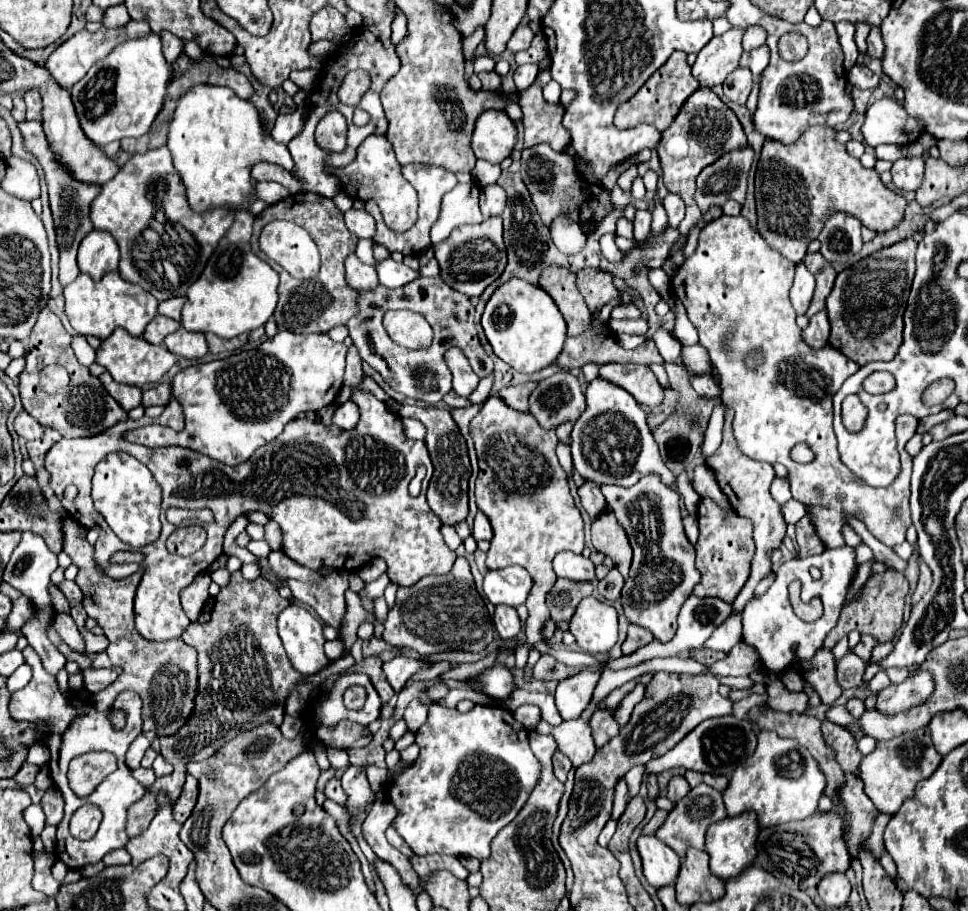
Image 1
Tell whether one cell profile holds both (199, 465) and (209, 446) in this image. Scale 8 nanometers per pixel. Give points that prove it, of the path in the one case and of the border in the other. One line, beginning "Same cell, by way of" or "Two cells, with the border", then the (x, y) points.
Two cells, with the border (148, 448), (183, 446), (195, 450), (212, 460), (217, 460), (222, 464), (237, 466), (249, 460), (256, 450), (264, 446)

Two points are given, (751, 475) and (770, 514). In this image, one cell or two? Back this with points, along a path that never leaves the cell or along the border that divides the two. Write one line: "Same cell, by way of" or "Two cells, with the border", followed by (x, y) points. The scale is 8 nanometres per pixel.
Same cell, by way of (751, 487)

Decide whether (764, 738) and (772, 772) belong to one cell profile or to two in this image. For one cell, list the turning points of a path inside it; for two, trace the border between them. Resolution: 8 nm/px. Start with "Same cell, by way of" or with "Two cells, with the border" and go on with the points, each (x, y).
Same cell, by way of (767, 755)

